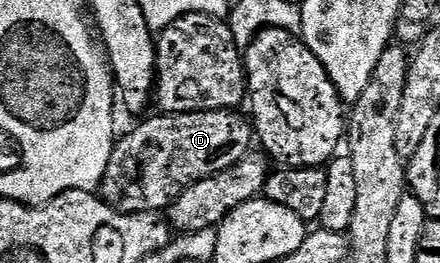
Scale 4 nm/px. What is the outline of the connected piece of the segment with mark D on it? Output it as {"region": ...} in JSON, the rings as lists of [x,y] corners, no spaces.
{"region":[[[227,110],[224,112],[175,112],[173,114],[157,114],[151,120],[143,119],[142,125],[139,128],[134,128],[126,137],[119,139],[115,143],[112,154],[110,155],[110,161],[106,167],[106,172],[102,176],[102,183],[100,185],[101,199],[105,200],[111,208],[114,208],[118,212],[125,212],[127,214],[131,212],[157,212],[161,213],[163,210],[169,209],[170,205],[182,195],[183,191],[190,187],[191,184],[195,184],[198,180],[207,180],[210,176],[217,176],[220,172],[227,172],[233,164],[239,164],[243,158],[245,158],[251,151],[252,145],[252,128],[249,123],[246,124],[238,117],[239,113],[234,110]]]}

